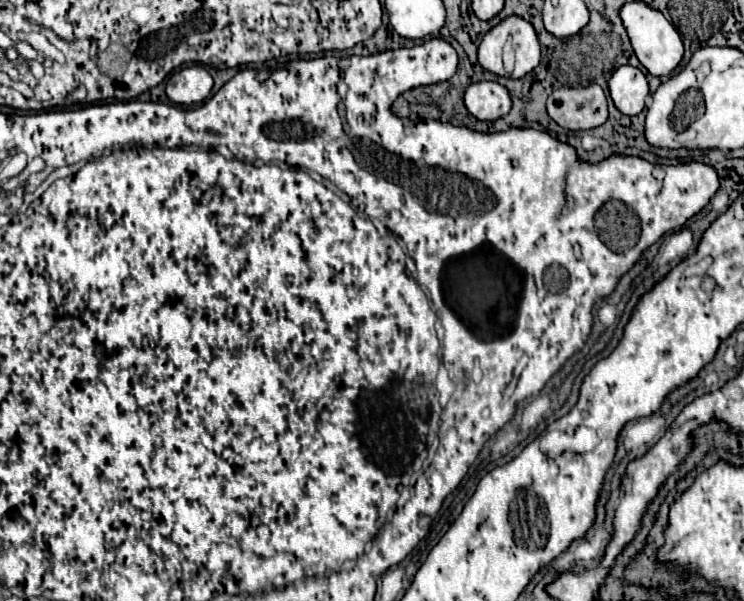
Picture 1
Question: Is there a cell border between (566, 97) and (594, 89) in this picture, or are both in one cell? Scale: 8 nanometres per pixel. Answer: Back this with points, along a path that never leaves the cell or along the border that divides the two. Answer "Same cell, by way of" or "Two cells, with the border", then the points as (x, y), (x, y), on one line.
Same cell, by way of (580, 95)

